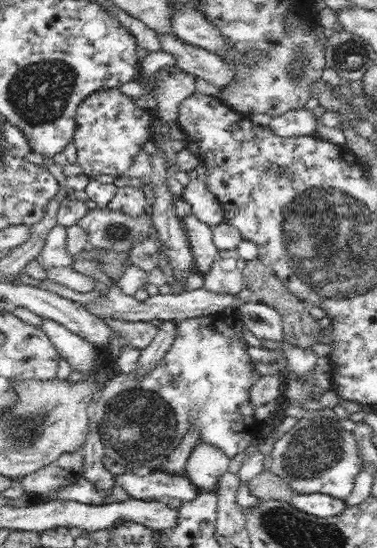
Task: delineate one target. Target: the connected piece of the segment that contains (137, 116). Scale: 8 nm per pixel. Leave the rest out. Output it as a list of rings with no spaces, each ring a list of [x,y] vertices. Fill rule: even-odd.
[[[118,88],[94,93],[84,99],[78,105],[75,119],[73,144],[78,152],[76,160],[89,178],[100,174],[122,177],[144,144],[153,138],[152,113],[139,109],[136,101],[118,92]]]

